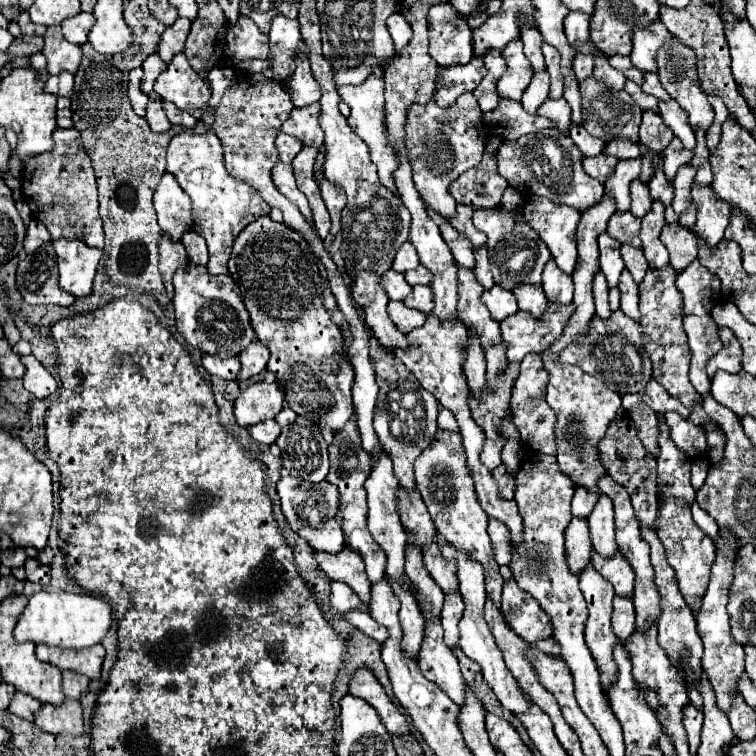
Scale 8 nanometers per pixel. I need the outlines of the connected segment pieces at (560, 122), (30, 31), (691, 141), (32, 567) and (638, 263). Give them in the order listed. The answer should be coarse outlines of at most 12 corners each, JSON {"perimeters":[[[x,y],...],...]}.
{"perimeters":[[[547,99],[537,115],[569,135],[571,111],[565,99]],[[27,11],[19,15],[23,35],[45,35],[43,25],[35,25]],[[661,101],[663,123],[693,151],[695,133],[675,101]],[[37,559],[25,561],[27,581],[49,585],[49,567]],[[621,245],[625,267],[641,283],[649,265],[643,251]]]}

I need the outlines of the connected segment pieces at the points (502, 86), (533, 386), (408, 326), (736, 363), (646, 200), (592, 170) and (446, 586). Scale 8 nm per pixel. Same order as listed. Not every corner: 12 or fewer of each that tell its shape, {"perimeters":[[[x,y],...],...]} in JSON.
{"perimeters":[[[511,41],[501,53],[507,71],[497,81],[503,99],[521,101],[533,77],[523,43]],[[541,355],[521,361],[511,415],[521,441],[555,455]],[[389,301],[389,317],[401,333],[425,323],[425,313]],[[729,327],[719,329],[723,349],[707,363],[709,379],[717,371],[743,369],[743,347]],[[641,181],[631,183],[631,213],[643,219],[649,213],[649,189]],[[613,155],[585,157],[583,169],[587,175],[605,183],[615,171]],[[433,541],[423,551],[431,579],[445,595],[457,593],[455,567],[445,563]]]}

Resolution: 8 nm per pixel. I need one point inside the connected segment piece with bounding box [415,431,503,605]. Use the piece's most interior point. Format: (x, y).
(443, 480)

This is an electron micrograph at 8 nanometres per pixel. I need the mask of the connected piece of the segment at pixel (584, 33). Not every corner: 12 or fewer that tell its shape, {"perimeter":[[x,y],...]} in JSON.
{"perimeter":[[571,11],[565,17],[569,45],[589,41],[589,15]]}

